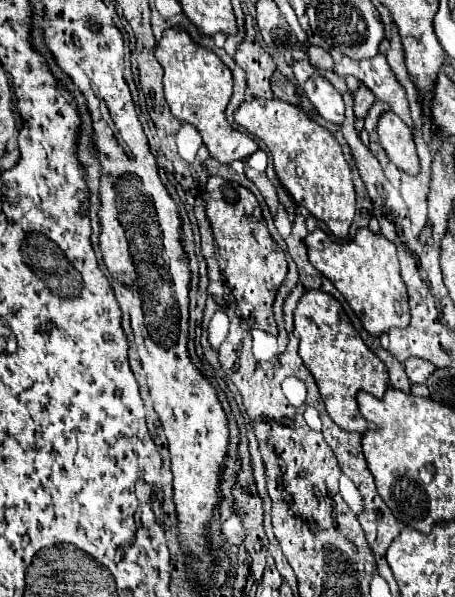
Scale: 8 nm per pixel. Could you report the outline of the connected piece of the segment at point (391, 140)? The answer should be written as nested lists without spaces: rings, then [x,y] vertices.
[[[391,111],[383,113],[377,125],[381,147],[387,151],[391,163],[407,175],[419,173],[419,155],[413,141],[413,131]]]

